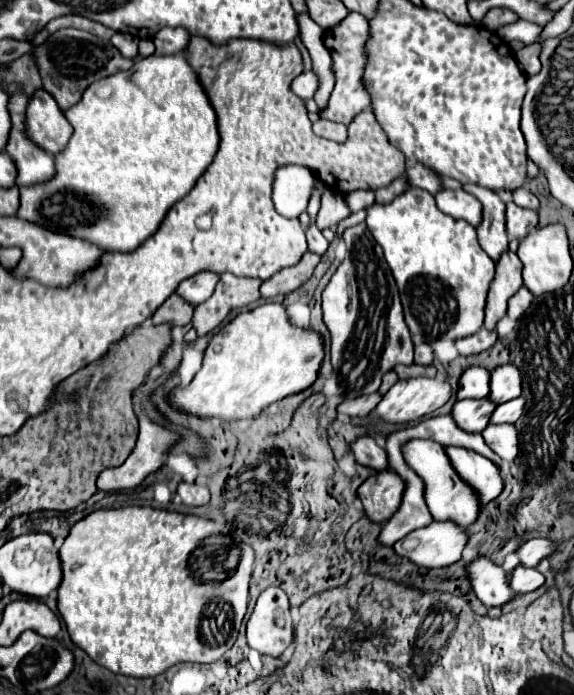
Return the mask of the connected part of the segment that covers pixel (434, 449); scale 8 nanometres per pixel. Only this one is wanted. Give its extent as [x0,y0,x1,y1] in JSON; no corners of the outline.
[404,440,480,528]

